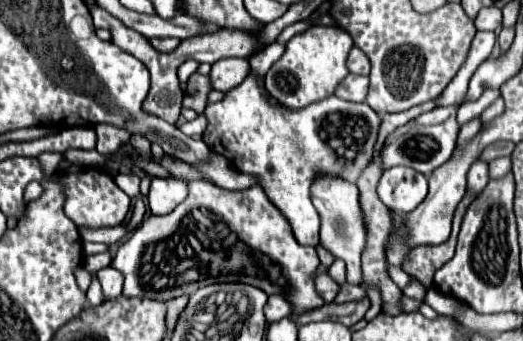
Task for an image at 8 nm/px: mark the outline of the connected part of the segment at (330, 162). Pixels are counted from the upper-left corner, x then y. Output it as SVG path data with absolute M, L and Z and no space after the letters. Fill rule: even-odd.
M270 43L250 57L252 69L246 81L230 89L222 101L204 109L208 125L202 139L242 173L258 173L264 193L290 221L296 241L316 247L320 215L310 199L312 183L318 177L342 177L356 183L360 173L372 163L382 119L366 103L348 103L338 97L328 97L300 111L270 103L264 91L264 75L282 53L282 43Z

